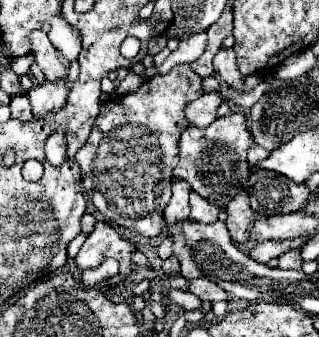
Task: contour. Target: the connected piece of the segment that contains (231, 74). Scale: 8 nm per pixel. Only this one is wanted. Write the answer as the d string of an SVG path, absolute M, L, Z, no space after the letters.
M219 49L217 55L213 57L213 67L215 67L215 75L227 83L233 89L239 89L243 85L243 75L239 73L237 65L235 65L235 53L233 49Z

